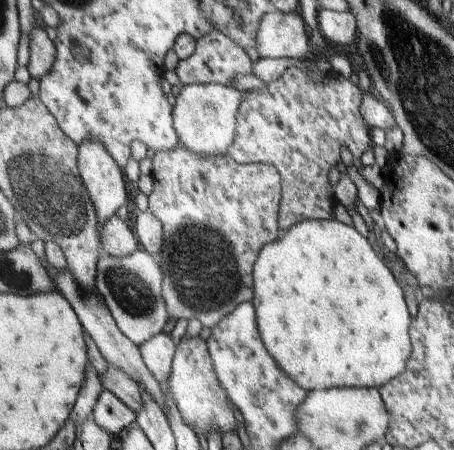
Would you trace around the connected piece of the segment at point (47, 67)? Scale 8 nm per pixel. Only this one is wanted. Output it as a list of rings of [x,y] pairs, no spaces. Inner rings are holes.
[[[43,27],[35,28],[30,35],[29,71],[33,78],[40,80],[54,67],[58,56],[54,40],[49,39]]]

